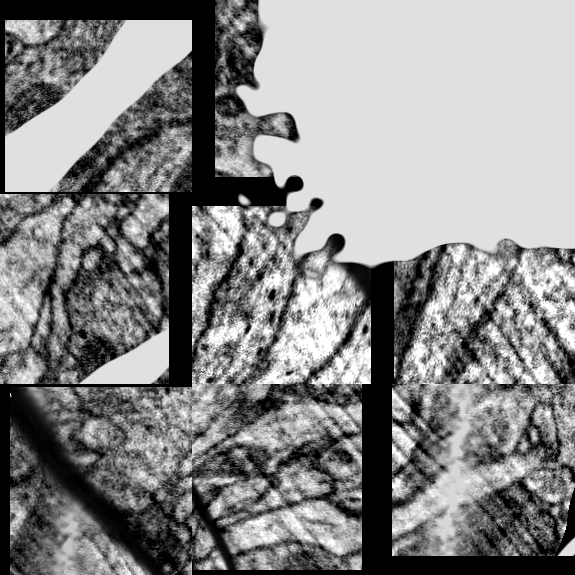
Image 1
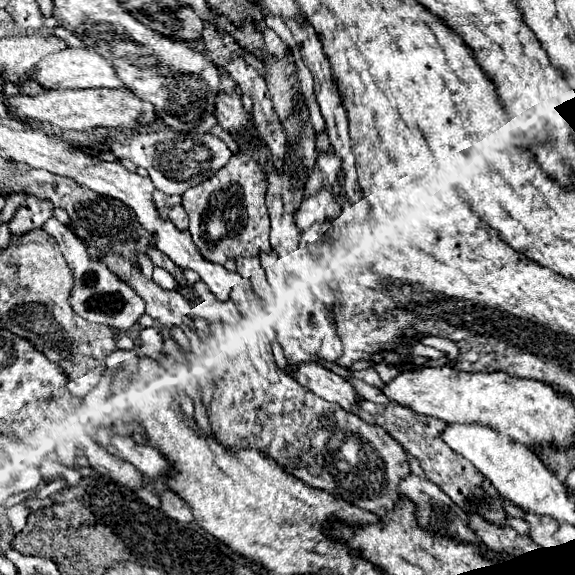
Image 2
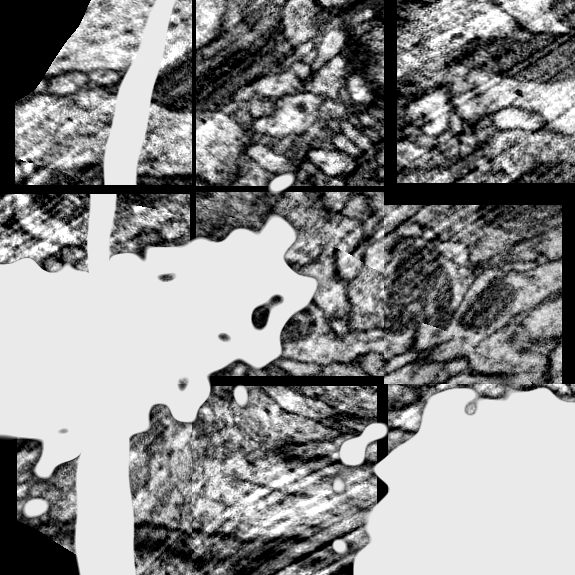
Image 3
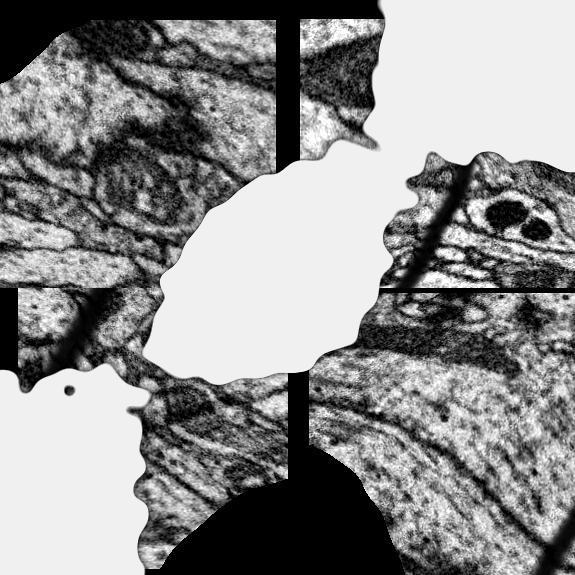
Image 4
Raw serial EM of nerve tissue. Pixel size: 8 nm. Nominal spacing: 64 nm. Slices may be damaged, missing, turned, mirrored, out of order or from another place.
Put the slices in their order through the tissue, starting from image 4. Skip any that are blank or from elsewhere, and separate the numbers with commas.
4, 2, 3, 1

